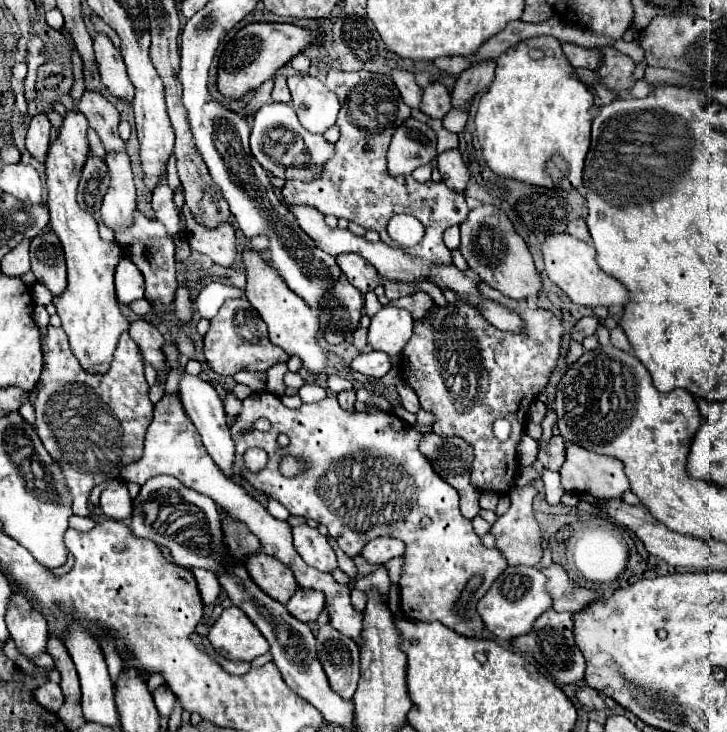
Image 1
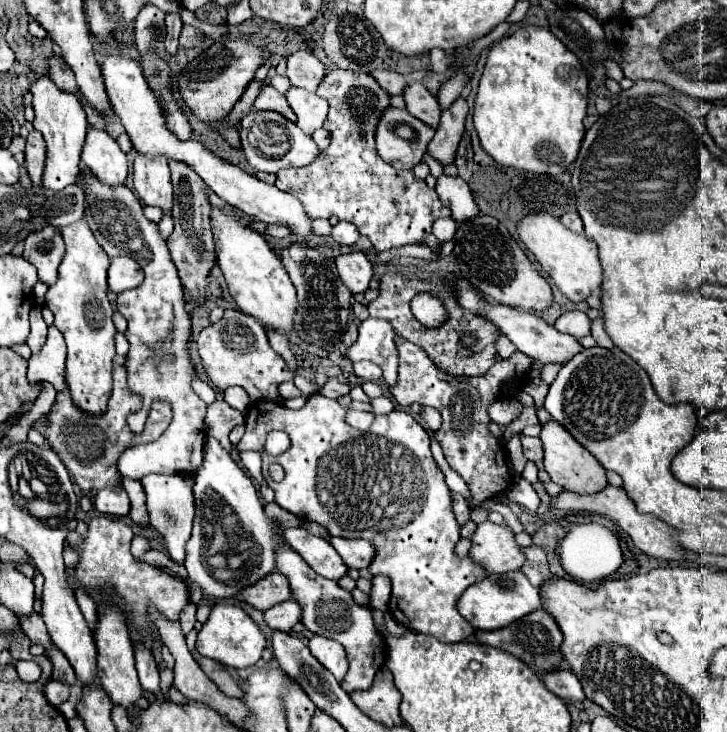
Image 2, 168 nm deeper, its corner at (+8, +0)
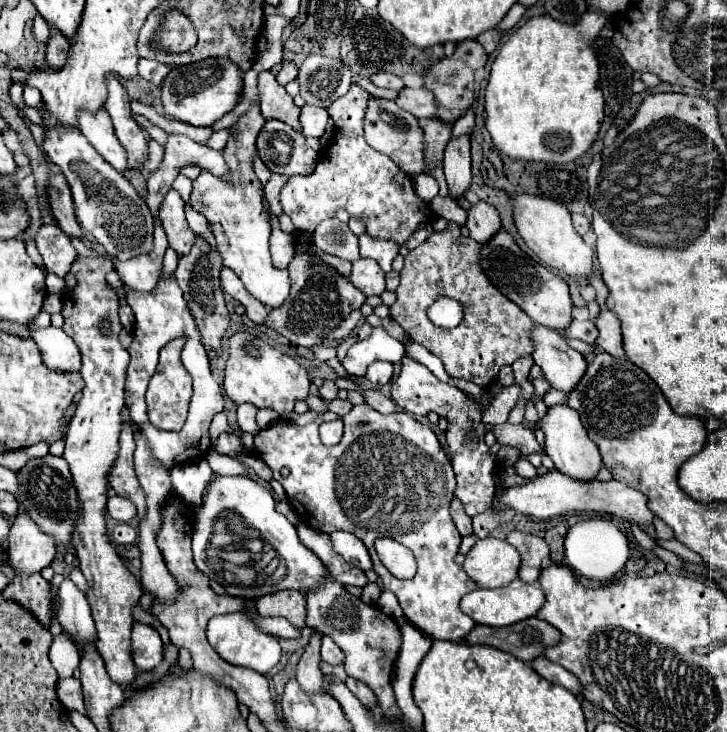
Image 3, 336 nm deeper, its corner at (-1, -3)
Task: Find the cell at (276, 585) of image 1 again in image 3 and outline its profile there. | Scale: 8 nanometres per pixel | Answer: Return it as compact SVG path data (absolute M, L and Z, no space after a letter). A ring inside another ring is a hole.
M277 591L255 599L257 613L261 617L281 615L287 617L295 627L305 627L305 595L301 591Z

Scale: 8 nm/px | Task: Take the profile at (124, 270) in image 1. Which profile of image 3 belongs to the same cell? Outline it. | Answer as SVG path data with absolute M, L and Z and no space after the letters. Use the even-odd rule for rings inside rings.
M155 219L155 237L157 237L157 255L139 255L129 261L117 261L115 271L119 273L123 285L133 291L151 291L161 273L163 253L167 249L167 235L161 219Z

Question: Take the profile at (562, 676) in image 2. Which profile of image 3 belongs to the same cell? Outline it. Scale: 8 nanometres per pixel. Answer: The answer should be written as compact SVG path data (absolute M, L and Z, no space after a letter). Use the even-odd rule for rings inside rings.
M539 657L539 659L533 661L533 669L535 669L541 677L545 677L547 681L565 687L565 689L571 691L573 695L579 695L579 693L581 693L579 679L575 679L565 667L555 665L555 663L551 663L549 659L545 659L545 657Z

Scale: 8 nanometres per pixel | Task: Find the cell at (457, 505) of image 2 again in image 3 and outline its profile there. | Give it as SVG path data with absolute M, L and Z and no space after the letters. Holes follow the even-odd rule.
M457 499L451 501L451 517L459 529L461 535L471 535L473 527L471 527L471 517L463 511L463 503L459 503Z

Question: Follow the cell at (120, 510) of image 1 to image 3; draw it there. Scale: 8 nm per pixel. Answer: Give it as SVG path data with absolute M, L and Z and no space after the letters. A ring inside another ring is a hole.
M117 495L107 501L107 511L109 511L109 515L111 515L113 519L117 519L117 521L121 521L121 523L127 523L127 521L131 521L131 519L137 517L135 505L133 505L129 499L117 497Z

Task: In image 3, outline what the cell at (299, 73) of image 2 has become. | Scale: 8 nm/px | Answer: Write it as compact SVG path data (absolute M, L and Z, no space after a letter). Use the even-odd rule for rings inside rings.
M309 55L299 67L301 97L317 107L327 107L351 85L351 71L339 61L323 55Z

